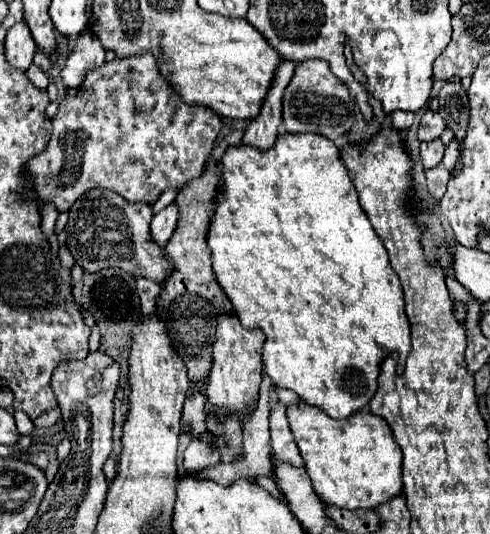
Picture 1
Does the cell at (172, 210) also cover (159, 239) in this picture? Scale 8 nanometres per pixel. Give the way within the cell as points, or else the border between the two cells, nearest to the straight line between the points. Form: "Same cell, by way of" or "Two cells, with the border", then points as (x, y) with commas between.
Same cell, by way of (167, 230)

